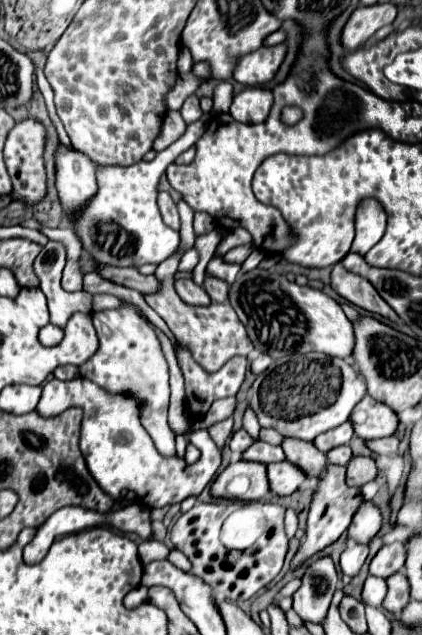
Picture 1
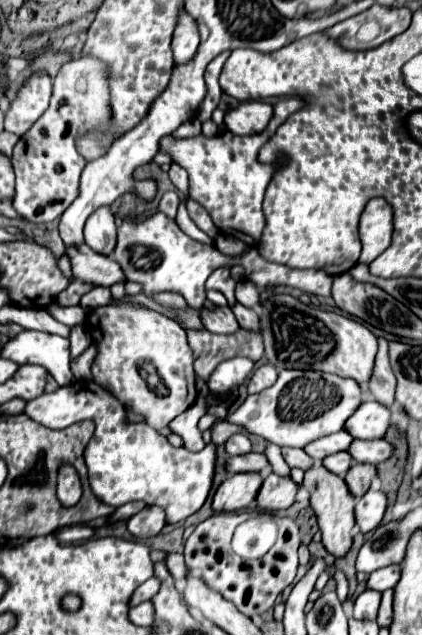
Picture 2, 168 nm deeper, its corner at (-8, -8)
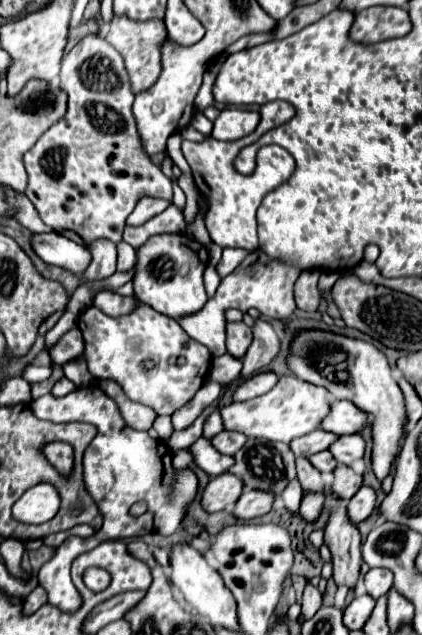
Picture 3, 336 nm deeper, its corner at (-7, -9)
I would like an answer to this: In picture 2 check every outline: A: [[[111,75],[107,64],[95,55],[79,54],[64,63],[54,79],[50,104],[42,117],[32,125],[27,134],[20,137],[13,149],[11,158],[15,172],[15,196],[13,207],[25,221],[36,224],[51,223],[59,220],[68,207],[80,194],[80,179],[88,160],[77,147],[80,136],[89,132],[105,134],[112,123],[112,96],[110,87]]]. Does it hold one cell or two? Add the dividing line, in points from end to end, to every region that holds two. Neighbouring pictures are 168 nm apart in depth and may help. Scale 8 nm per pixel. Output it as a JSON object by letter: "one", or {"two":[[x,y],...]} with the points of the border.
{"A":"one"}

